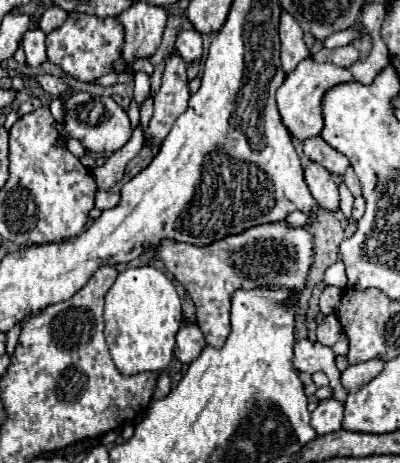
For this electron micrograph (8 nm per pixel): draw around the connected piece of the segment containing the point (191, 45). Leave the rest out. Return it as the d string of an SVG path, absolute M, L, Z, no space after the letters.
M186 29L176 37L176 51L186 63L194 63L202 57L202 37L196 29Z

